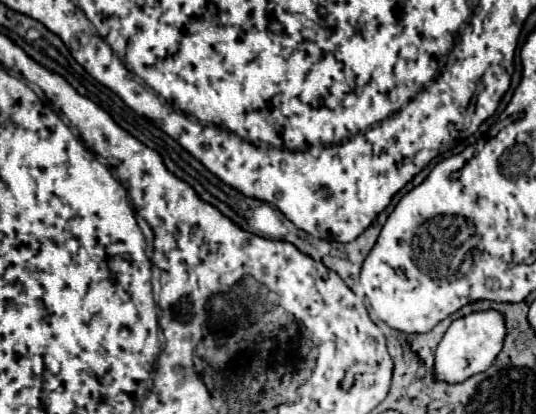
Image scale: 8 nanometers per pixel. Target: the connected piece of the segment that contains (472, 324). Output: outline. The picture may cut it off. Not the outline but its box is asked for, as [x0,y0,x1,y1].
[433,310,505,384]

